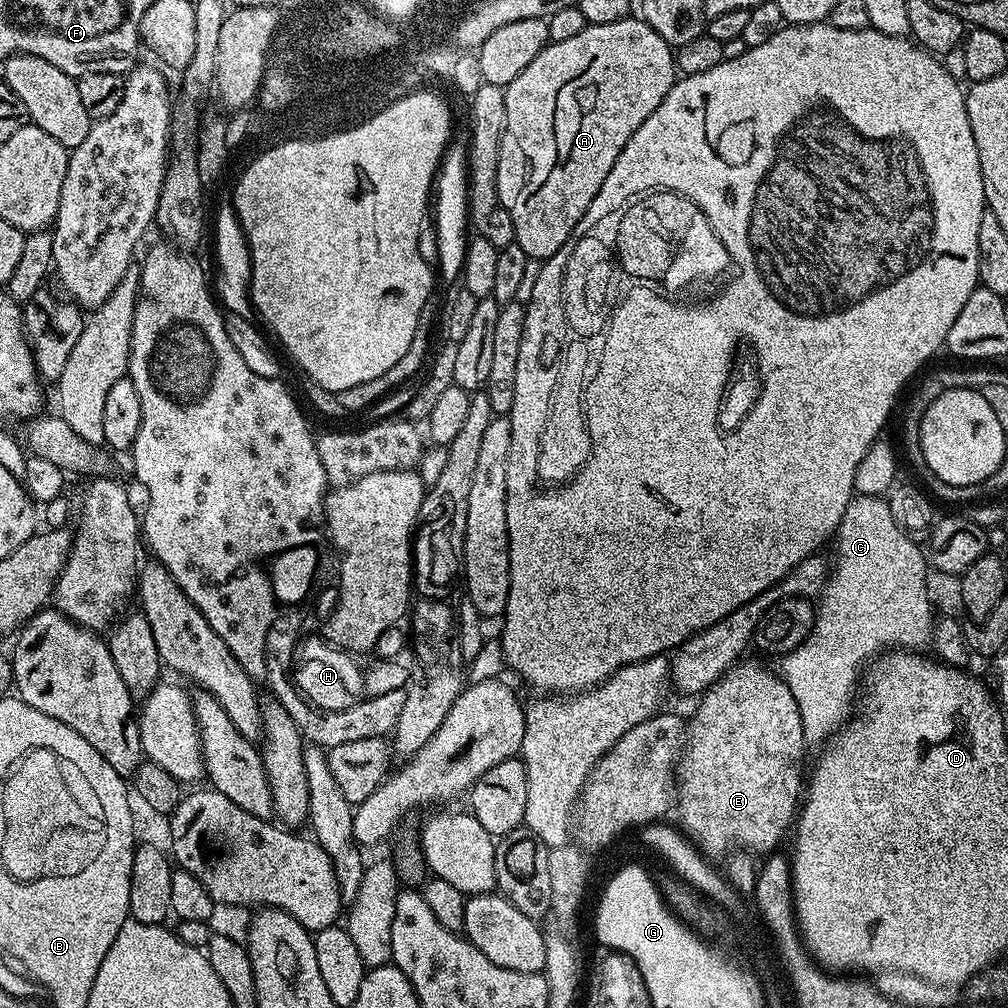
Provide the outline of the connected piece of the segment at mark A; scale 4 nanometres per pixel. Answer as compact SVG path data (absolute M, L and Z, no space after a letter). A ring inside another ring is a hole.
M629 18L609 24L588 24L582 30L582 34L574 34L574 38L566 38L566 42L549 42L538 54L538 58L534 58L534 62L530 62L530 66L526 66L526 70L522 70L522 74L518 74L518 78L514 78L514 82L510 82L504 88L507 135L510 140L512 136L513 142L520 147L521 154L528 159L528 181L521 186L516 201L511 201L510 211L516 235L514 242L518 246L522 246L522 250L529 260L543 262L549 260L551 256L561 255L562 249L569 243L568 235L576 232L582 214L586 214L586 206L590 206L590 202L594 202L594 194L598 194L598 189L602 186L606 174L610 174L610 166L614 166L614 162L618 162L618 154L622 154L622 146L626 146L626 142L630 142L634 130L638 130L638 126L642 126L642 122L646 122L646 118L650 118L650 114L654 114L654 110L658 110L662 98L666 98L666 94L677 79L673 45L666 43L644 19Z

